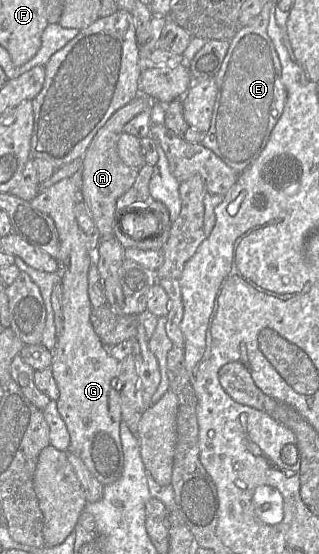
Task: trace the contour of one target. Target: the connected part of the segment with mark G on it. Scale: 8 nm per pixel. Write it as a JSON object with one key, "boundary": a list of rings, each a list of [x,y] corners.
{"boundary":[[[76,172],[71,177],[62,179],[30,201],[31,205],[46,214],[54,221],[60,240],[60,270],[62,283],[63,330],[57,337],[53,350],[51,371],[59,389],[56,400],[57,410],[64,420],[70,436],[68,451],[78,456],[90,473],[103,485],[110,485],[120,479],[123,472],[124,456],[120,440],[121,398],[115,388],[119,374],[119,362],[112,357],[102,343],[91,323],[91,305],[88,295],[88,272],[94,263],[94,253],[87,246],[86,238],[75,217],[74,207],[81,200],[82,176]]]}

